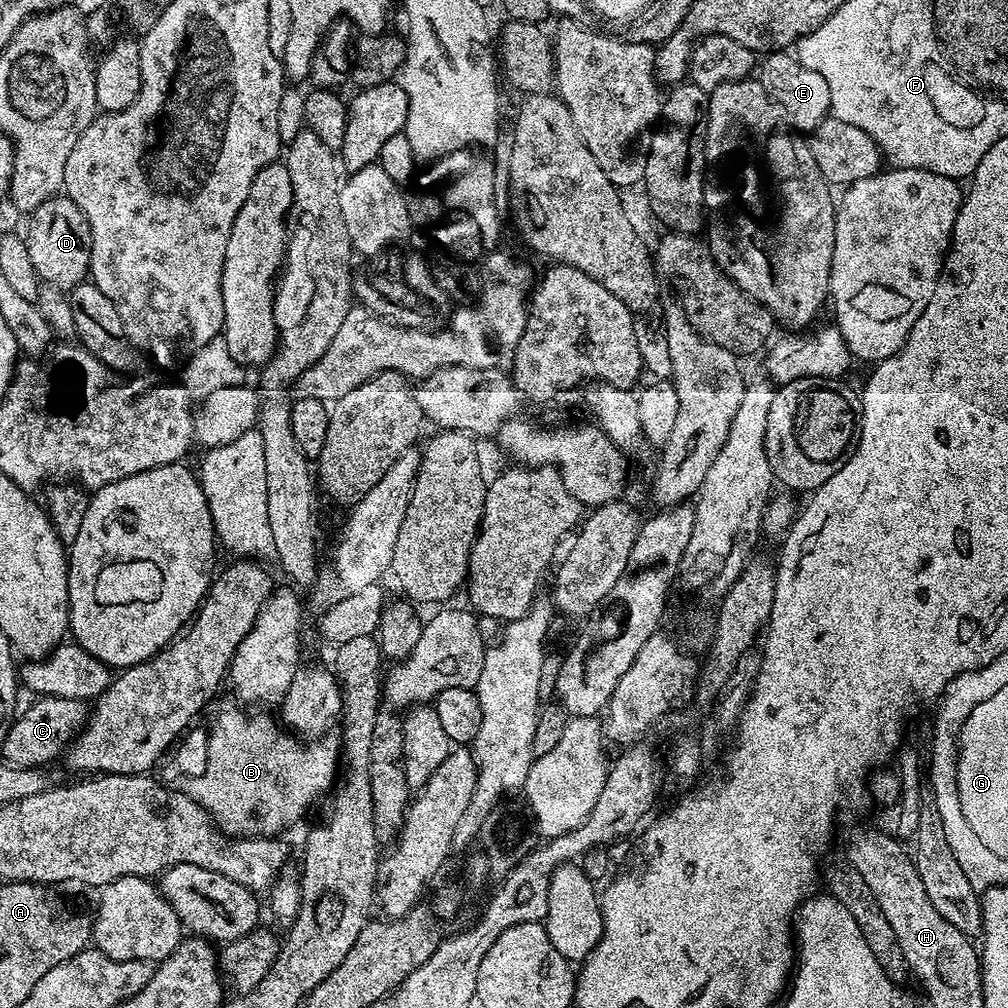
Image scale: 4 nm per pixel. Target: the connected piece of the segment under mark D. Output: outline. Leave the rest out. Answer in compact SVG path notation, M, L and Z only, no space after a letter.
M57 194L35 208L29 220L26 239L41 281L65 290L85 283L90 276L90 226L79 206L68 195Z

